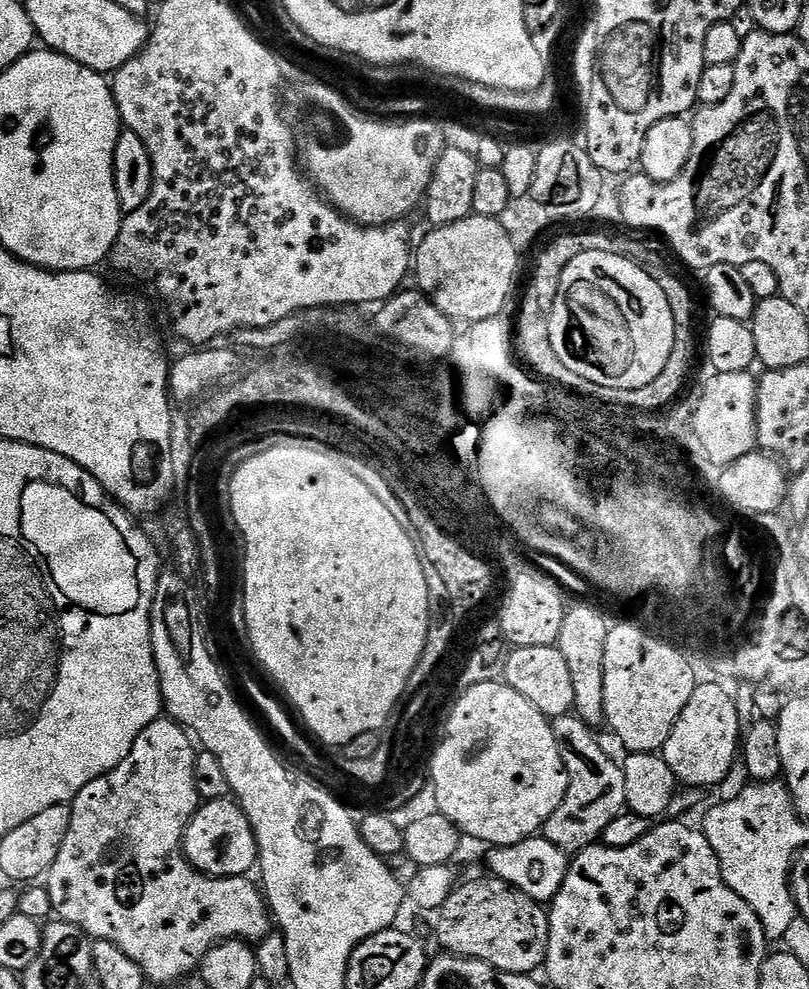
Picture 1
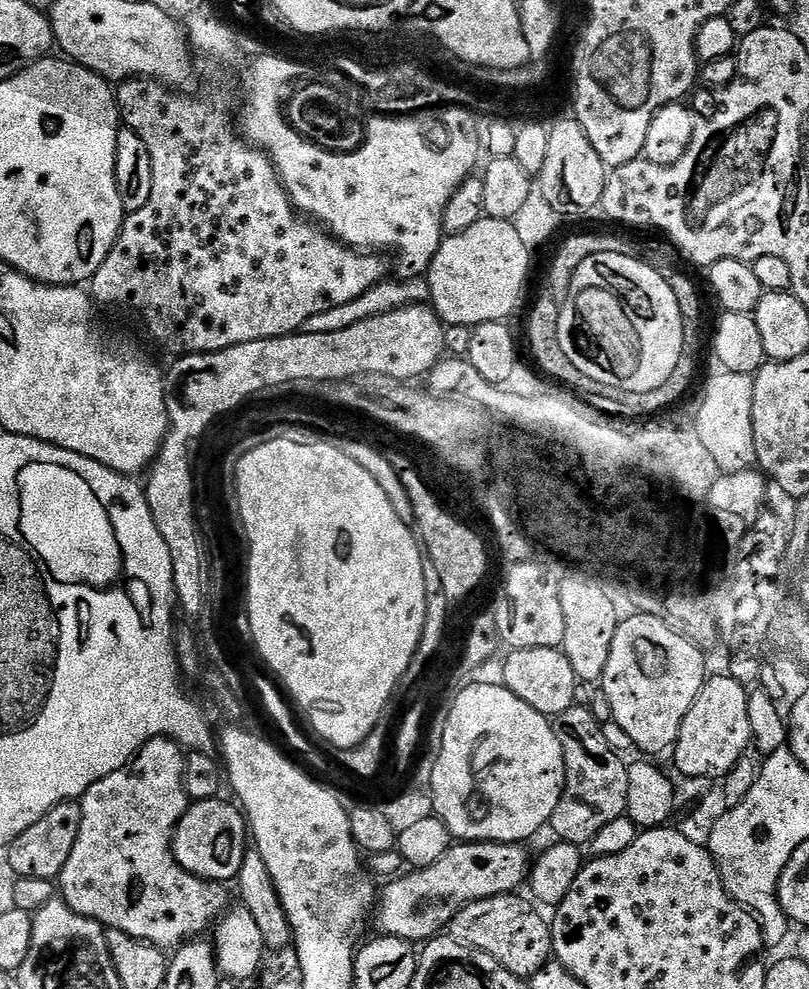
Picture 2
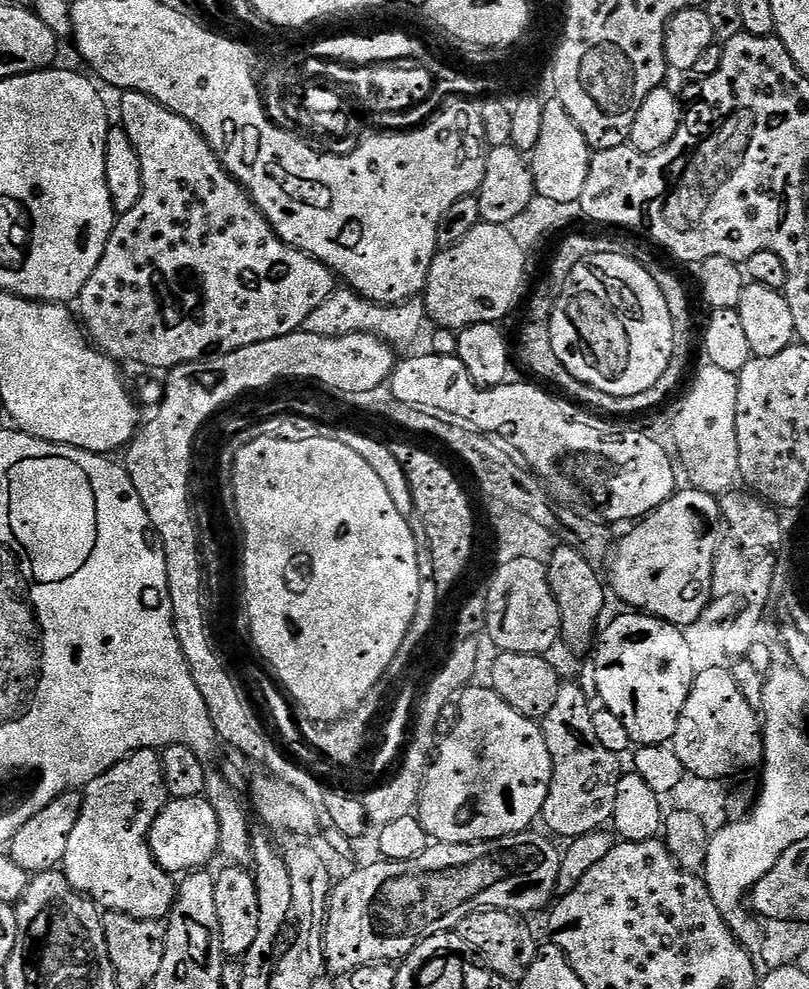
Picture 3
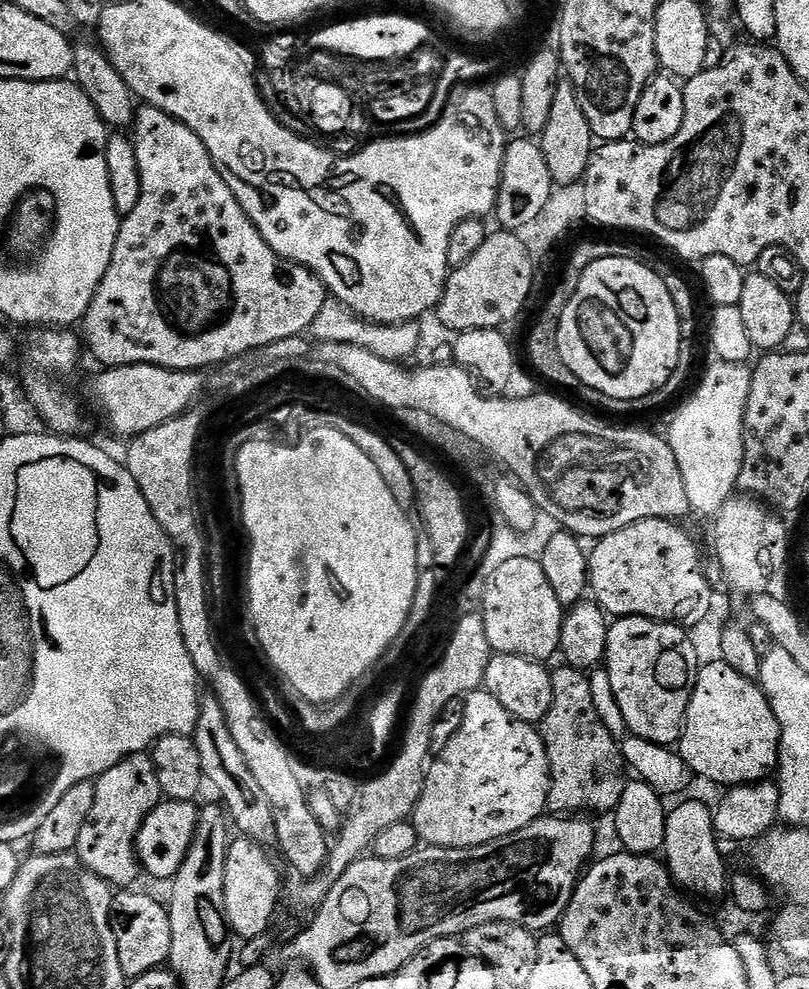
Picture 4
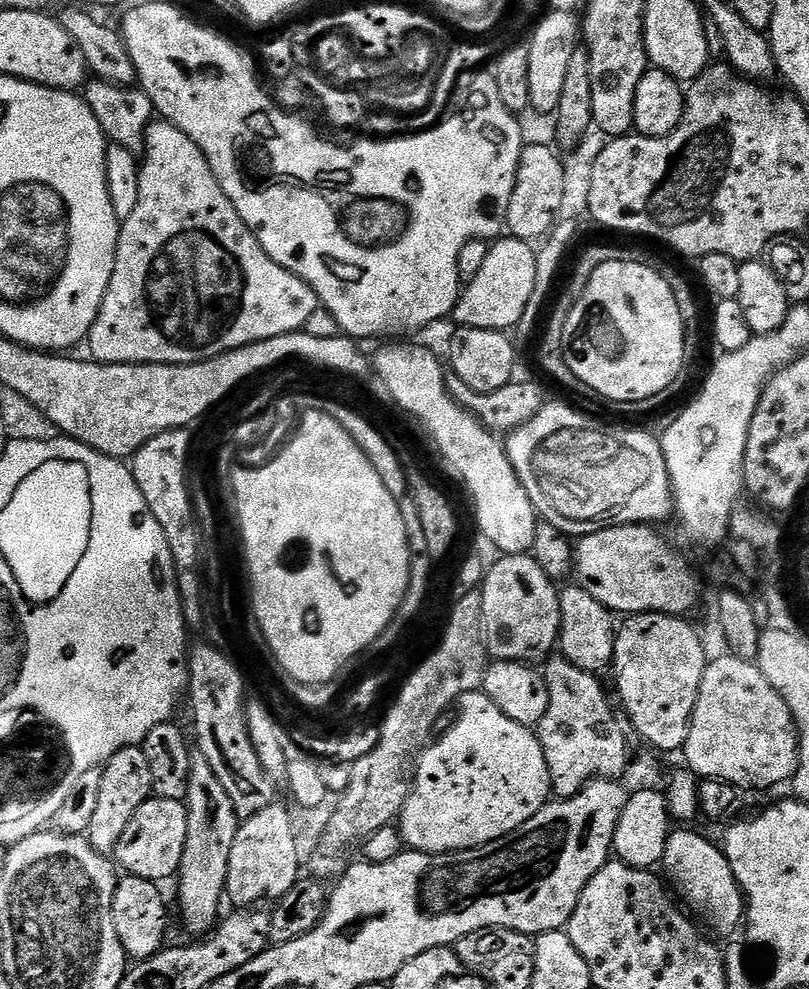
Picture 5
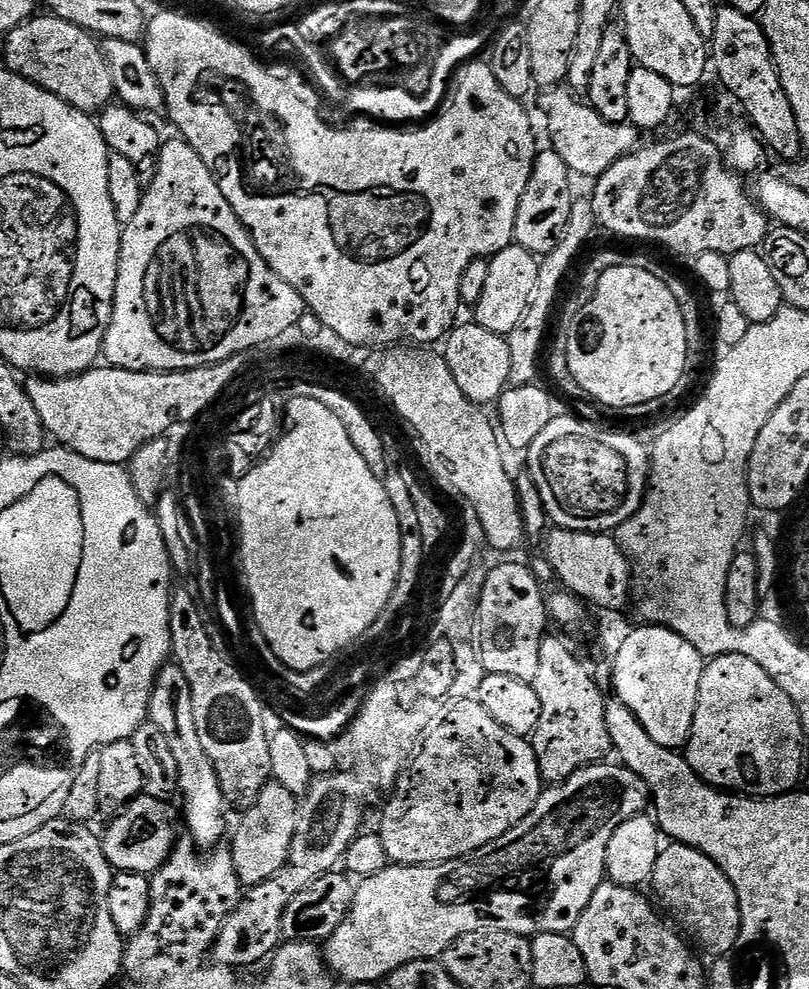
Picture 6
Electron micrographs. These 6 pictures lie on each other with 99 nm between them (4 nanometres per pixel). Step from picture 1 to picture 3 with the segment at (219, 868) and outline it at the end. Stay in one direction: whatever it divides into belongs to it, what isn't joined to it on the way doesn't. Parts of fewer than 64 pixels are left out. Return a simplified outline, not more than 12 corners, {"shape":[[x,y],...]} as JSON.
{"shape":[[204,796],[168,804],[148,844],[170,874],[220,852],[219,816]]}

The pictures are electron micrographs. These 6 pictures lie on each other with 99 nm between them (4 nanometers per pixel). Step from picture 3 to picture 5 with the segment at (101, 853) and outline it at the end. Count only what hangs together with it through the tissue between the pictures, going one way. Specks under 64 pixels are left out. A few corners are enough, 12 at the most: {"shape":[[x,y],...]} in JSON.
{"shape":[[143,747],[120,748],[102,768],[86,839],[115,853],[151,796]]}

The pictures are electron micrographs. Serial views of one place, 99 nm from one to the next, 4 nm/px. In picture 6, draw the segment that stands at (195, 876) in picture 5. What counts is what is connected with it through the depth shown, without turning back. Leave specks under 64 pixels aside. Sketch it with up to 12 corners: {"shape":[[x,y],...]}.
{"shape":[[156,676],[149,721],[177,759],[192,842],[229,839],[238,816],[199,741],[190,684]]}

